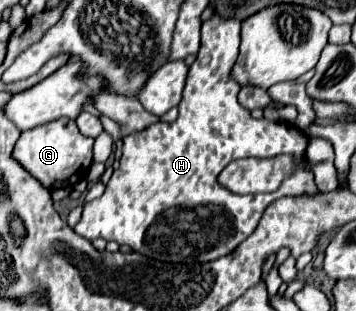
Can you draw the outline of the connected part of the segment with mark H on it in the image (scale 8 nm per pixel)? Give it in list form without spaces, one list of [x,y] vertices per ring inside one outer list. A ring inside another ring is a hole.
[[[217,16],[209,18],[201,26],[201,48],[195,64],[189,68],[189,76],[183,88],[183,98],[179,102],[179,116],[171,124],[155,122],[143,132],[135,132],[123,138],[123,156],[119,168],[113,172],[105,192],[101,198],[87,202],[83,208],[83,218],[73,226],[73,230],[87,238],[105,238],[107,242],[127,244],[135,252],[157,258],[161,262],[173,264],[193,264],[193,262],[211,262],[221,256],[231,254],[257,226],[265,208],[281,196],[315,196],[317,186],[313,182],[313,174],[303,170],[301,164],[305,160],[305,150],[309,138],[305,132],[297,130],[287,122],[273,122],[267,118],[251,118],[249,112],[237,104],[239,84],[231,78],[231,70],[239,56],[239,30],[241,24],[237,20],[217,20]],[[279,154],[291,154],[295,162],[295,170],[281,182],[281,186],[273,194],[255,194],[241,196],[217,182],[219,172],[233,160],[241,158],[271,158]]]

